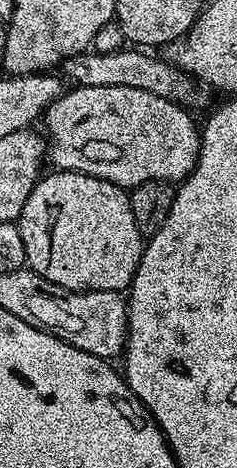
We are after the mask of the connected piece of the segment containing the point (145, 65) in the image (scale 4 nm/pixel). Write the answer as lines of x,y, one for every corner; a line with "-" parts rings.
88,49
66,59
62,70
72,79
73,84
90,88
107,88
108,85
120,85
132,89
144,89
148,93
156,93
156,97
164,97
173,103
189,104
194,95
196,83
185,71
175,67
173,62
165,58
157,59
157,54
147,53
142,49
123,49
116,53
96,53

